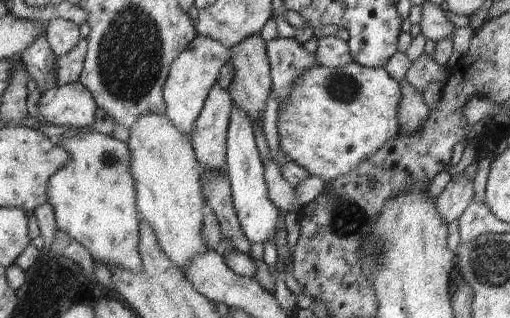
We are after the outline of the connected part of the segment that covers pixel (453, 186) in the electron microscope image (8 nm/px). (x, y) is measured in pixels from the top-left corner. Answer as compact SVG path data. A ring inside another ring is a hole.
M464 173L453 176L437 198L435 208L447 225L459 220L474 198L474 184Z

